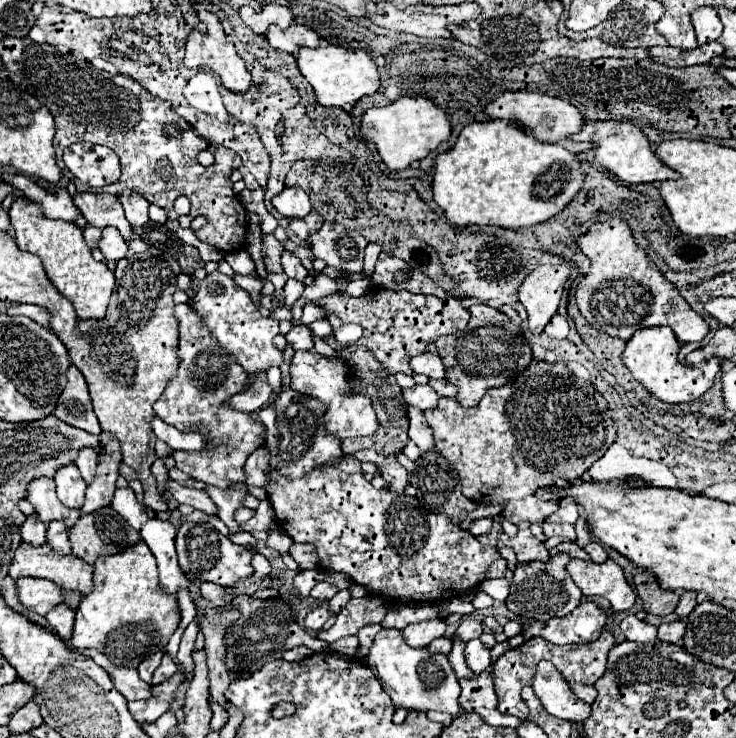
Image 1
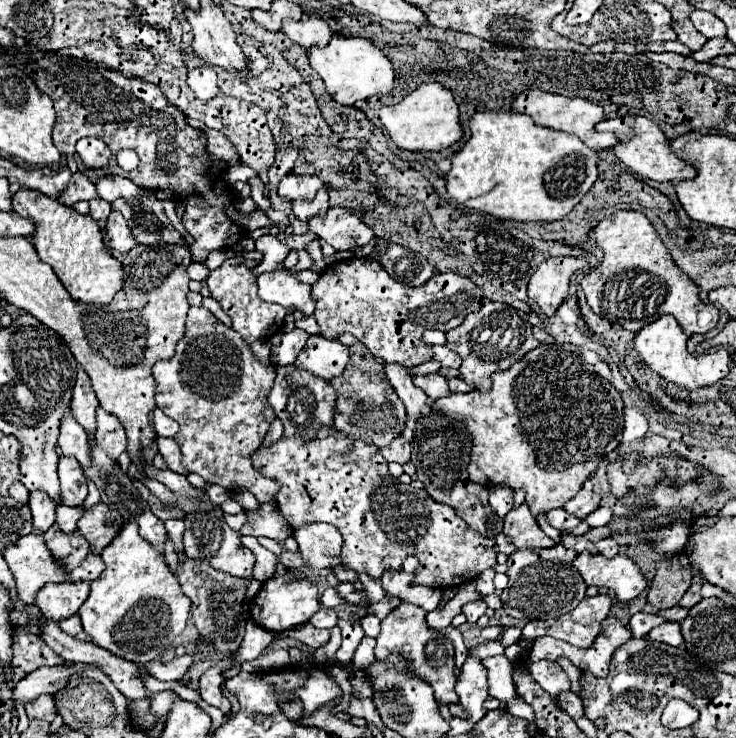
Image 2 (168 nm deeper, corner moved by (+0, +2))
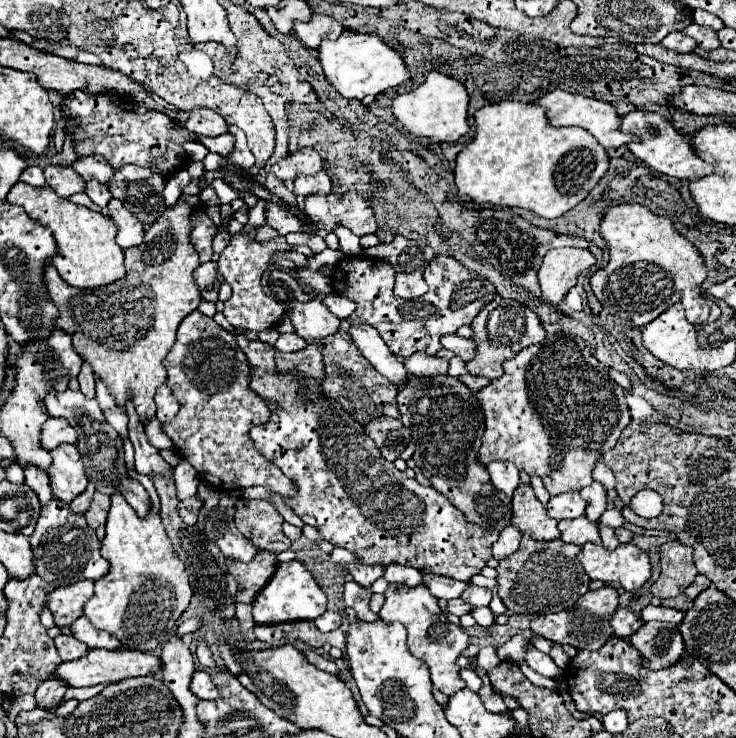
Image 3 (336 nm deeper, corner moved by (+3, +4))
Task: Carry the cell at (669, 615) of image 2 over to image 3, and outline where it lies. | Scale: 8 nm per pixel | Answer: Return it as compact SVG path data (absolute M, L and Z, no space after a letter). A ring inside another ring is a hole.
M679 594L679 596L675 596L675 598L663 600L661 604L663 604L663 606L669 606L669 608L677 608L677 610L681 610L681 612L687 612L687 610L693 606L693 600L689 600L685 594Z

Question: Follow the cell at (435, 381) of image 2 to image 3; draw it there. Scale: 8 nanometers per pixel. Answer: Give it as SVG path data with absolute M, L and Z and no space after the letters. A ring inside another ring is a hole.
M415 352L413 356L405 358L405 368L413 376L421 376L421 378L427 378L429 376L431 378L431 376L447 374L449 360L437 358L437 356L429 356L425 352Z

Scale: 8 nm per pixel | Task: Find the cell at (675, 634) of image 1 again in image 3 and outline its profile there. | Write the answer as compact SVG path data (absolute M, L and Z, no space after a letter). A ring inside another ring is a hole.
M647 622L629 642L639 650L643 668L649 670L669 668L679 662L685 652L679 628L669 622Z

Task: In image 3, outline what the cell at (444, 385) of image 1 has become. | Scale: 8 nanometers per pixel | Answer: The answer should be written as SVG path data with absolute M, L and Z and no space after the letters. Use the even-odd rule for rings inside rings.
M465 374L465 376L461 376L461 380L471 388L471 390L481 390L481 388L485 388L491 380L487 380L487 378L481 378L481 376L471 376L471 374Z

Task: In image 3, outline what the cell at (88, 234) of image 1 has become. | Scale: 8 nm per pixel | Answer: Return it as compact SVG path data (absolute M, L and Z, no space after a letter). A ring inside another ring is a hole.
M91 180L91 182L85 184L85 194L87 194L97 206L101 206L101 208L105 208L107 202L109 202L109 198L111 198L109 188L107 188L105 184L97 182L97 180Z

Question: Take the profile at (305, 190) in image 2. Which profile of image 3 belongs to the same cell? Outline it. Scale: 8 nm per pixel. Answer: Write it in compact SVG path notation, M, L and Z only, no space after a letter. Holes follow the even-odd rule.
M299 148L271 166L273 174L283 182L295 180L299 174L315 174L321 168L323 168L323 160L313 148Z

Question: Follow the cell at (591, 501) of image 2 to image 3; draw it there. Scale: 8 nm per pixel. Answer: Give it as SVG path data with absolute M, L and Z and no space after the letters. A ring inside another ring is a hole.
M593 482L593 484L589 484L587 488L583 488L581 490L581 496L587 500L587 512L585 512L585 516L589 518L589 520L599 520L599 516L605 512L605 508L607 508L607 492L605 492L605 488L603 488L603 484L601 482Z

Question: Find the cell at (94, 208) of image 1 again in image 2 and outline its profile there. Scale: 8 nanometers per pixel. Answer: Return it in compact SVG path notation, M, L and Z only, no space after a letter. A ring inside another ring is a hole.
M76 172L72 176L72 180L68 182L68 188L64 190L60 202L66 204L66 206L74 206L76 202L82 202L82 200L94 200L94 198L100 198L98 192L96 192L96 186L88 180L86 174L80 174Z

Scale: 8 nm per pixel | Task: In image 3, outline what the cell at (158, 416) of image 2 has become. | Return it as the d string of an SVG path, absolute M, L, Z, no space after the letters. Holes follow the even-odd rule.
M161 384L157 394L155 394L155 402L157 402L157 418L161 422L167 422L171 420L177 412L179 412L179 402L177 398L171 394L169 386L167 384Z

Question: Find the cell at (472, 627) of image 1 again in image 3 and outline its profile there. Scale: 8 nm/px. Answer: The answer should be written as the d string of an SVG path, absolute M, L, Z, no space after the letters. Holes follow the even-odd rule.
M467 584L467 588L465 588L465 592L461 594L461 598L467 600L473 608L489 606L489 602L491 602L491 590L489 590L489 588L479 588L479 586Z

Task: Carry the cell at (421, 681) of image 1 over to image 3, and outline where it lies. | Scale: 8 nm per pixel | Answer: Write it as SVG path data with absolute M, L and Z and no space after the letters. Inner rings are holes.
M389 584L385 596L387 598L379 612L379 618L387 622L401 622L407 628L409 650L415 658L423 660L429 666L433 686L447 696L453 696L455 692L463 690L465 682L459 676L457 658L469 646L469 634L459 624L453 624L447 620L447 616L443 616L439 600L429 592L425 584L419 584L415 588L409 588L407 584Z

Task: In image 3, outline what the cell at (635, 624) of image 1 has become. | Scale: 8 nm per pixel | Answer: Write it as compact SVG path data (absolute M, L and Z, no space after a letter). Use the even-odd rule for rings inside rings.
M647 606L641 610L641 616L645 622L649 620L663 620L663 622L673 622L673 624L679 624L685 614L681 610L675 610L675 608L665 608L665 606Z

